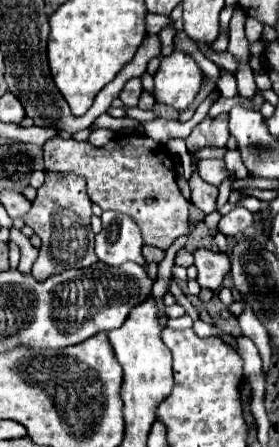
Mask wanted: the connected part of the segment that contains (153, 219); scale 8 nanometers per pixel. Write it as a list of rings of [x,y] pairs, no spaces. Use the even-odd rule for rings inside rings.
[[[125,133],[113,137],[103,147],[55,137],[45,141],[43,159],[47,173],[73,173],[85,177],[89,199],[103,211],[117,211],[133,217],[147,245],[165,251],[177,237],[187,233],[187,199],[177,187],[173,155],[151,137]]]

